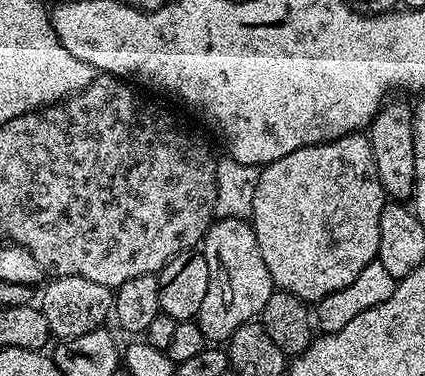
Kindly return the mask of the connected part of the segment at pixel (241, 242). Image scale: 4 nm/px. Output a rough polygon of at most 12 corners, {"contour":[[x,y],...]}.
{"contour":[[214,218],[195,321],[221,345],[275,288],[252,222]]}

